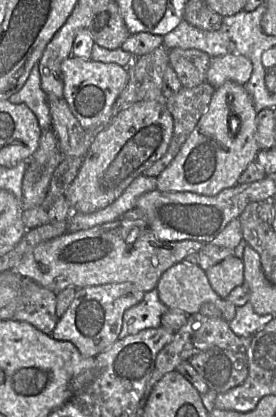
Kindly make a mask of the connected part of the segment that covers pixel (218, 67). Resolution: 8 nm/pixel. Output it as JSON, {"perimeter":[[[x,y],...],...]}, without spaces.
{"perimeter":[[[225,55],[210,60],[206,82],[214,88],[228,81],[246,85],[253,71],[251,60],[242,55]]]}

